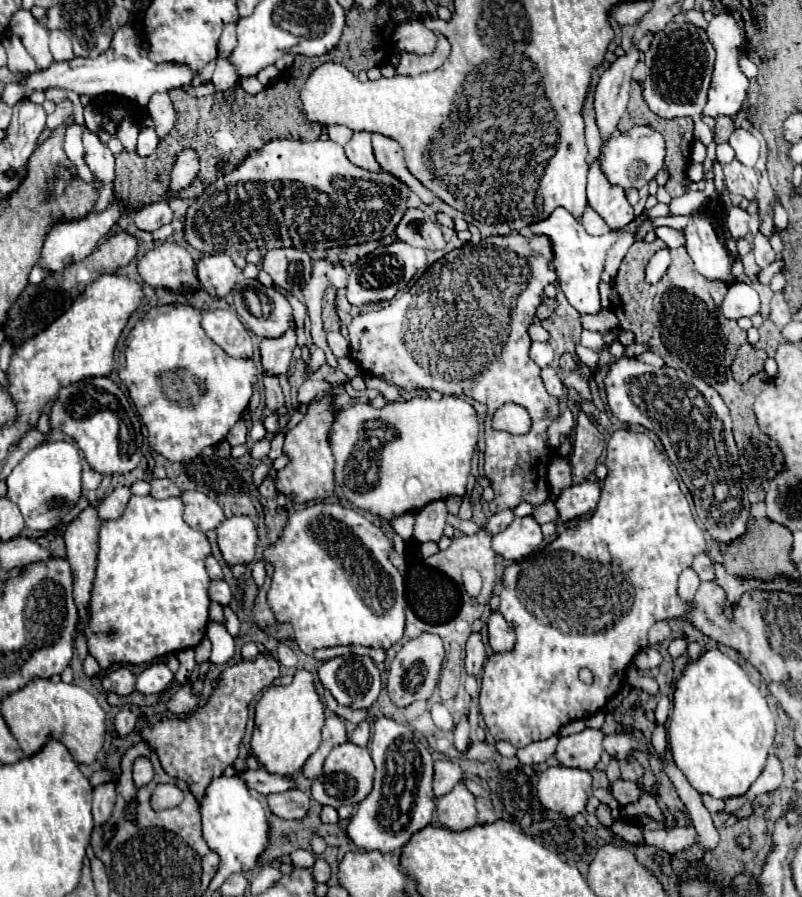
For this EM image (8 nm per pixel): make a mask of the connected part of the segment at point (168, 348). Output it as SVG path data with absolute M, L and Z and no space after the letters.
M172 302L172 304L164 304L164 306L156 306L152 308L130 332L128 336L128 346L126 346L126 366L120 370L120 380L126 384L128 388L128 394L136 406L136 410L140 412L142 416L142 422L146 424L148 428L148 442L150 446L160 454L164 456L168 462L186 462L186 460L192 460L200 454L200 450L208 448L208 446L218 446L226 436L228 432L232 430L232 426L242 418L242 412L246 412L248 404L250 404L250 398L254 394L254 386L260 382L260 372L258 368L254 366L254 362L250 358L232 358L228 354L224 354L224 350L220 346L216 346L206 334L204 334L204 328L200 326L200 314L202 310L198 306L192 306L192 304L182 304L182 302Z

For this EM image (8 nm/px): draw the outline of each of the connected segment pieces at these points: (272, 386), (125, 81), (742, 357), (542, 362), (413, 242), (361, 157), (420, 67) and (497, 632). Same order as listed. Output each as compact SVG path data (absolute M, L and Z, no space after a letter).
M264 376L264 386L266 386L266 406L272 412L284 412L284 396L282 388L278 386L278 378Z
M126 24L114 34L106 54L100 54L94 60L92 58L72 58L68 62L52 62L46 70L38 70L34 74L28 74L28 76L20 78L18 82L8 84L4 88L2 102L12 108L20 100L30 98L30 94L34 90L44 92L48 88L62 88L62 90L72 90L76 94L90 94L94 98L104 96L104 94L116 94L118 98L124 98L130 104L144 110L154 92L168 92L172 88L182 88L182 86L188 86L190 80L194 80L194 74L186 66L180 66L180 64L154 64L152 60L148 60L144 56L138 56L136 32L130 24Z
M744 344L734 356L732 376L736 378L736 382L746 382L752 374L762 370L766 358L768 358L768 354L764 350L756 350L754 346Z
M532 342L532 346L530 346L530 358L540 368L552 364L552 356L554 356L554 352L552 352L552 348L550 348L548 342Z
M418 208L404 214L396 228L396 236L406 244L424 250L442 250L446 246L442 226Z
M356 132L350 142L344 146L346 156L352 164L366 168L366 170L380 170L378 162L374 160L372 146L370 146L370 134L368 132Z
M436 32L436 50L430 56L416 56L416 54L402 54L400 62L396 66L398 74L406 76L418 76L422 72L432 72L444 64L444 60L450 54L450 42L444 38L444 34Z
M494 610L486 622L488 626L488 638L490 638L490 646L494 652L504 652L504 650L510 650L514 646L514 630L512 626L504 620L504 616Z

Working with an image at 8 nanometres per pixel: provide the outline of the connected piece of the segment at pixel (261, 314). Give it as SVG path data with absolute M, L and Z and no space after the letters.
M240 278L234 304L246 326L262 338L280 338L292 326L290 302L278 290L266 288L258 280Z

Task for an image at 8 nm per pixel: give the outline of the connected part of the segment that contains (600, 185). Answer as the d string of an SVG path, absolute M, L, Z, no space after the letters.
M600 156L588 170L588 202L610 230L622 230L636 218L636 212L626 200L622 186L612 186L608 178L604 178L604 172L600 170Z

